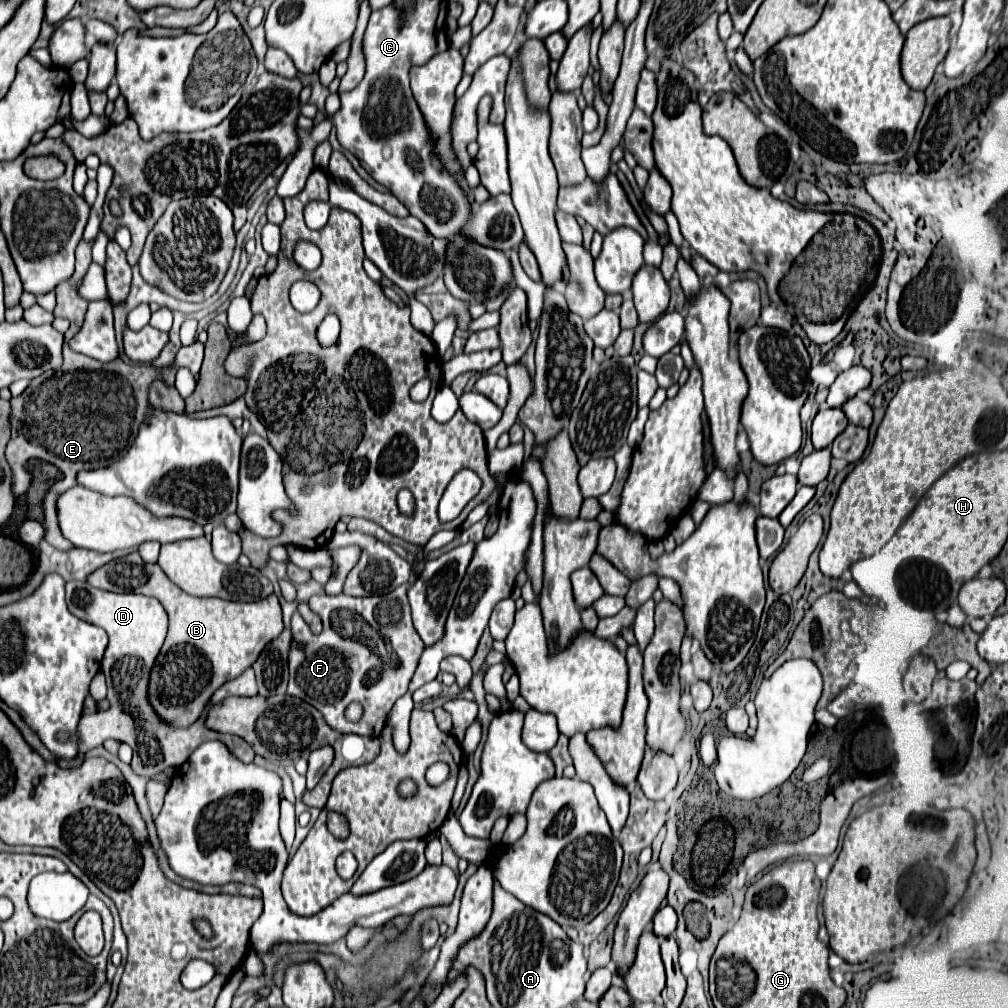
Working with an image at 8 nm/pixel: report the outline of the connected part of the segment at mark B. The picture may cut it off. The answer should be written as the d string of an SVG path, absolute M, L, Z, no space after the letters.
M138 552L112 560L88 578L88 584L110 592L130 592L158 598L168 614L168 634L156 656L148 680L148 700L154 714L174 728L186 728L200 718L210 696L226 680L240 676L278 632L282 632L282 610L272 594L258 602L226 602L222 598L196 598L168 580L158 564L144 562Z

